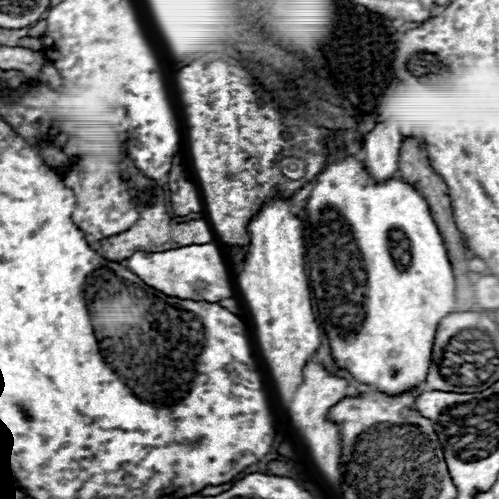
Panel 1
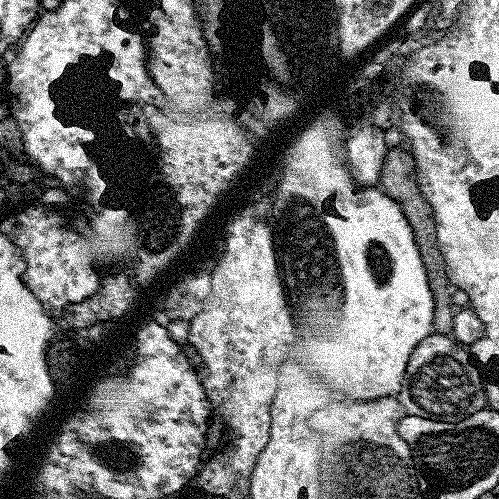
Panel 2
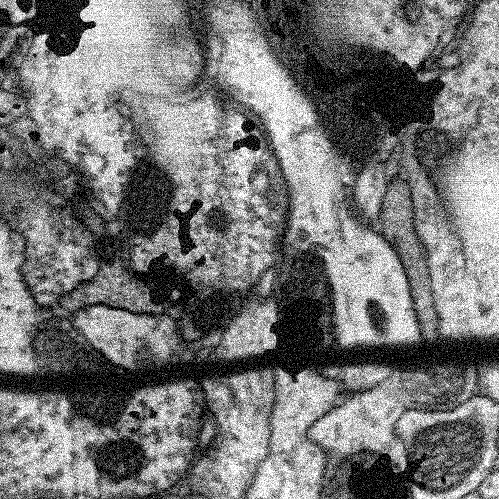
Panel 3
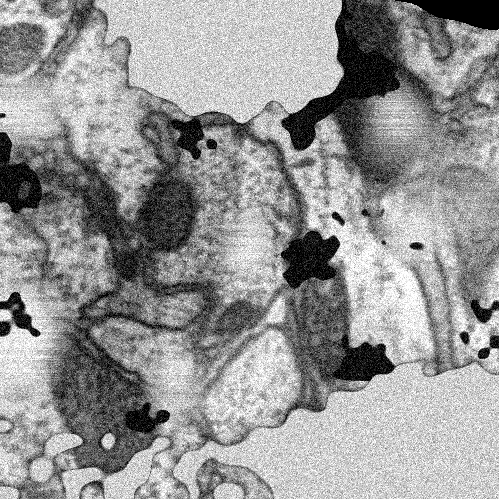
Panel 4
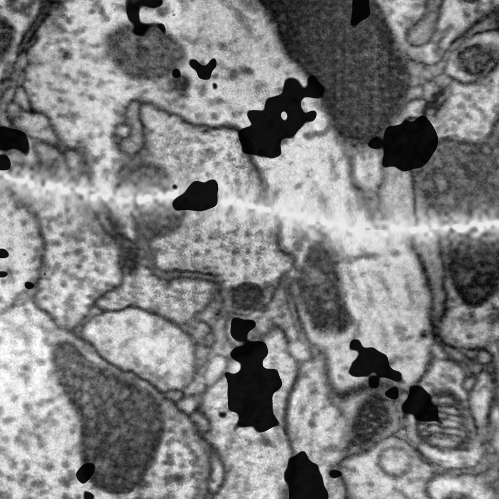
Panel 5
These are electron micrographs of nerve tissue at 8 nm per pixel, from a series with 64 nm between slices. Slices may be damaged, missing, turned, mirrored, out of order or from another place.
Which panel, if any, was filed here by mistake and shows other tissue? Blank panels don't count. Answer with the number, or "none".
none

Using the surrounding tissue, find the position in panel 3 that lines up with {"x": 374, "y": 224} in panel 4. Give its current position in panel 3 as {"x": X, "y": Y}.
{"x": 353, "y": 200}

